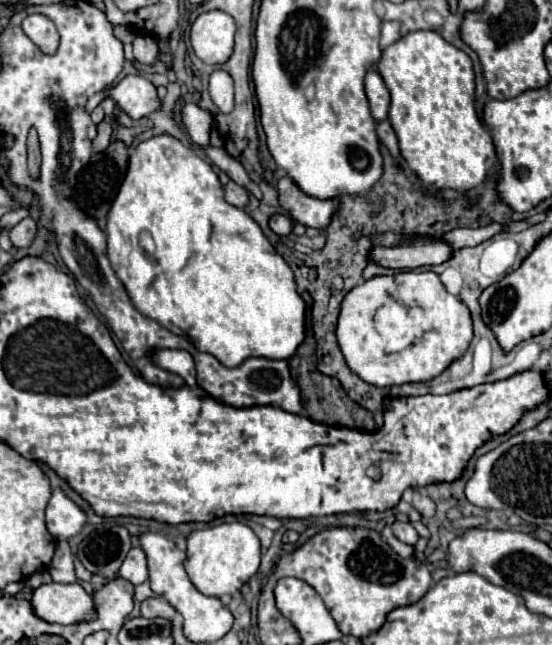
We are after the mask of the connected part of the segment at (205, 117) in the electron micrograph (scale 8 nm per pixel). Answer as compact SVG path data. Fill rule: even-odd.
M185 102L181 106L181 122L197 146L209 146L209 130L213 116L207 110L199 108L195 102Z

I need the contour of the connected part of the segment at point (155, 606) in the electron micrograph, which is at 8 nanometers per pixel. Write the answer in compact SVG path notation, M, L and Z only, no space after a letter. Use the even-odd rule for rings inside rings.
M159 596L149 598L149 602L143 602L141 610L143 610L141 612L143 618L167 618L167 620L171 620L175 616L175 608Z

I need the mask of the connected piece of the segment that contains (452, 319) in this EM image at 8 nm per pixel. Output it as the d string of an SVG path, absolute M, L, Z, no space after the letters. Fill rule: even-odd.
M401 270L393 276L377 276L355 286L341 302L337 342L347 366L367 384L389 388L437 378L453 360L461 358L473 338L469 308L445 290L431 270Z

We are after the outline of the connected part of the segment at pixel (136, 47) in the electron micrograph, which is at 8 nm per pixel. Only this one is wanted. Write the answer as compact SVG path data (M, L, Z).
M137 36L133 40L133 52L135 52L135 60L139 64L153 64L159 48L151 36Z

